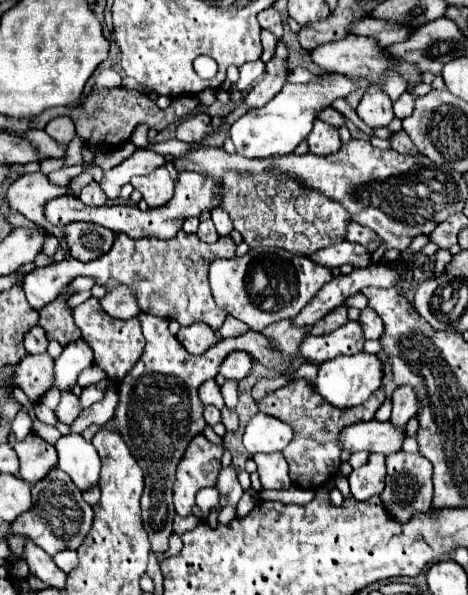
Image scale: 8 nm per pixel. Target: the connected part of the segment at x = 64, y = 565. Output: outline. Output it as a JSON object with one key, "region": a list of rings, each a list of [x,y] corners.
{"region":[[[63,550],[63,552],[57,552],[57,556],[53,556],[55,564],[63,570],[63,572],[71,572],[75,566],[77,566],[77,552],[73,550]]]}

